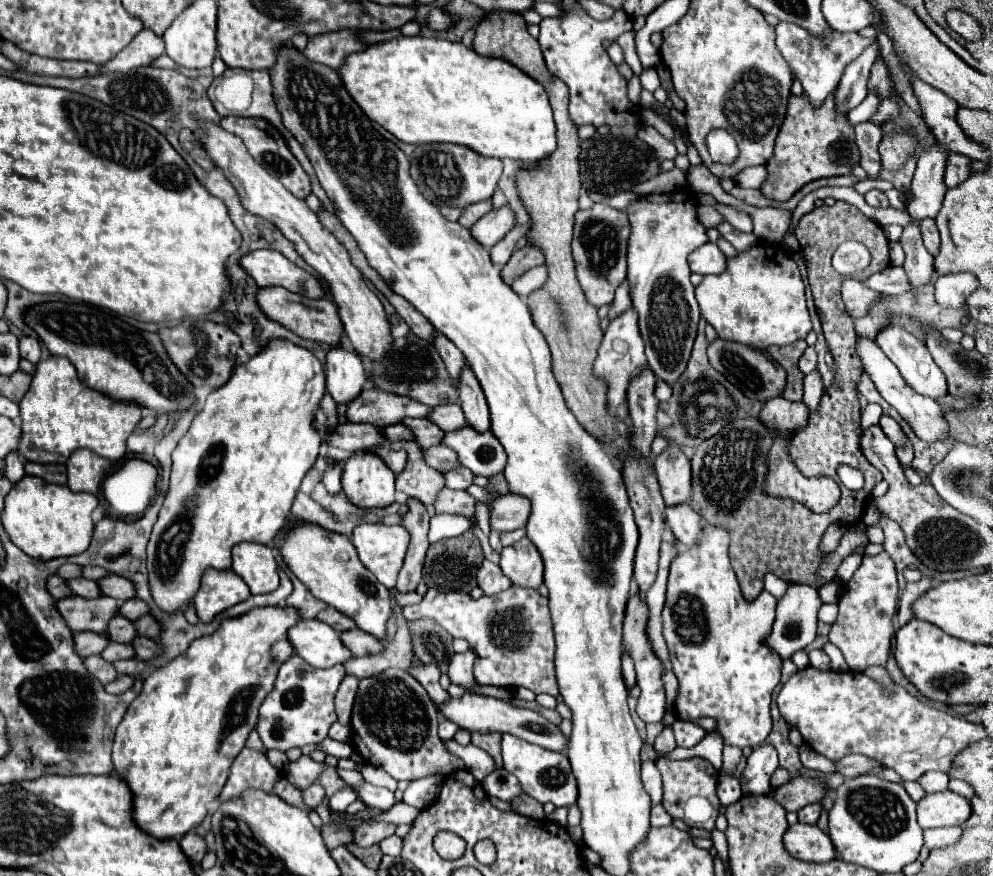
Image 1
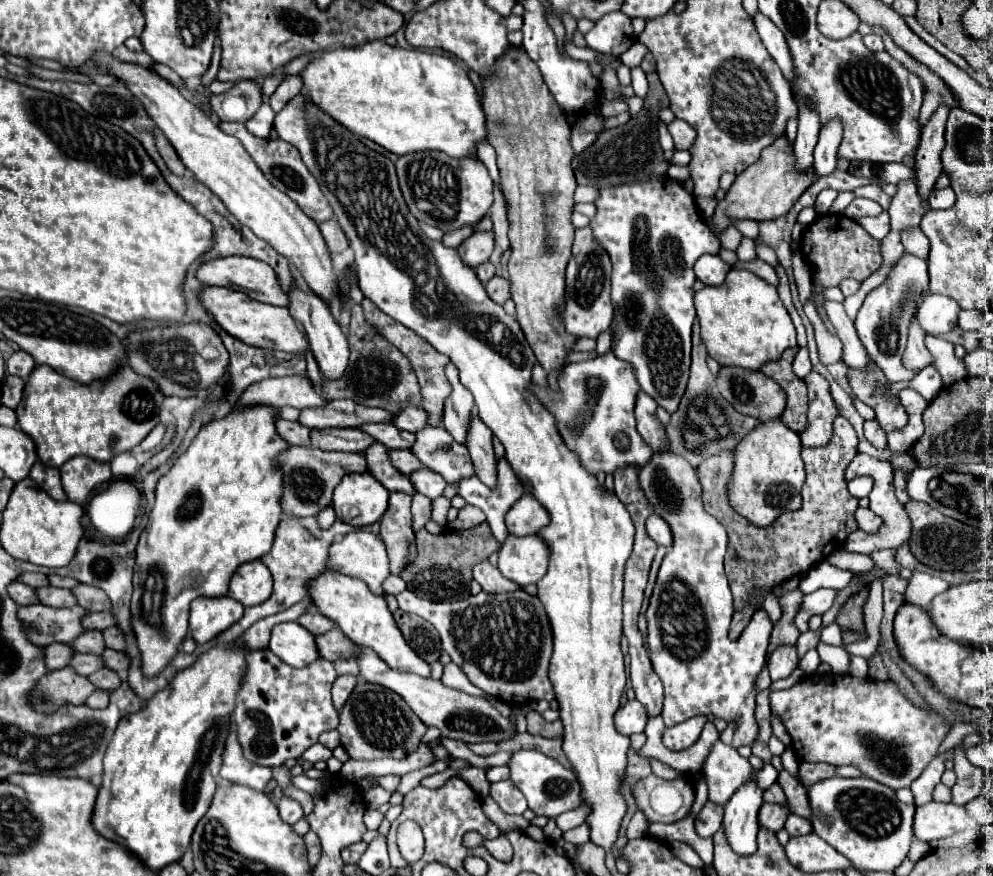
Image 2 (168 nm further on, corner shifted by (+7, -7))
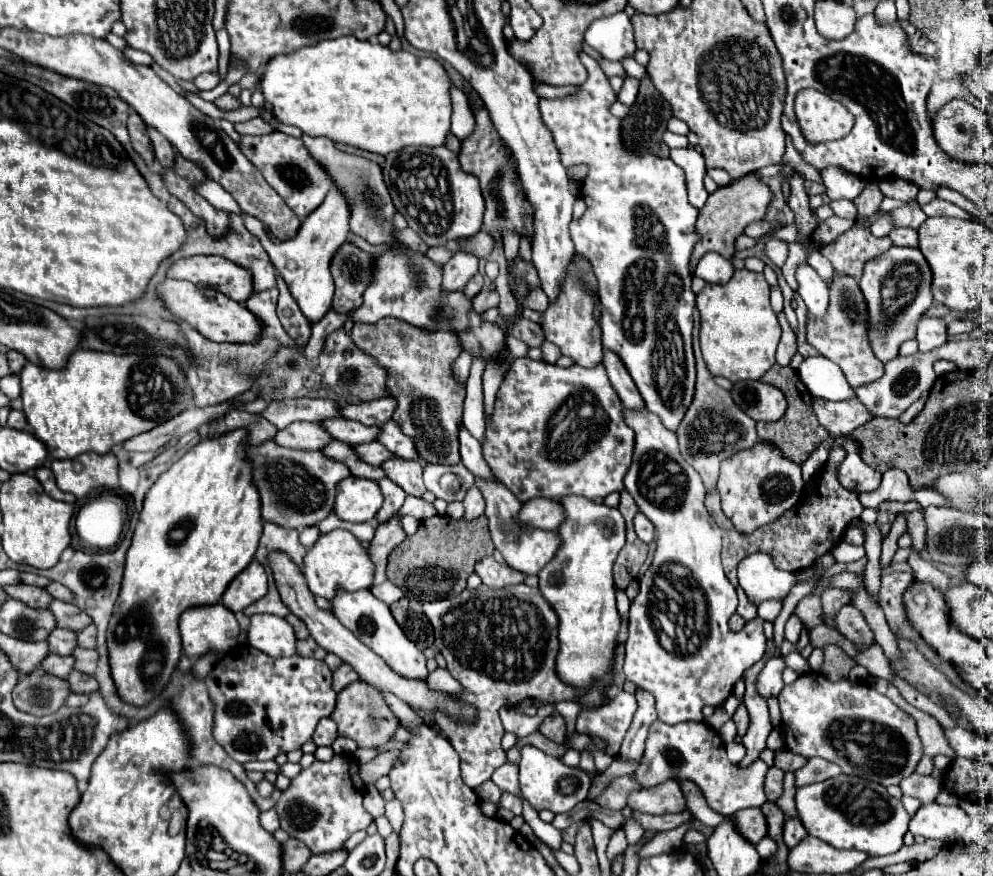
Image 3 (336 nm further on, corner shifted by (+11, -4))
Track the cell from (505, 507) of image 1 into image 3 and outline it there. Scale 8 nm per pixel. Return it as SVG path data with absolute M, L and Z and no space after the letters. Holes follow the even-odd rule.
M532 498L522 504L518 512L518 522L522 526L542 528L542 530L556 530L558 524L564 520L564 510L558 500L550 498Z

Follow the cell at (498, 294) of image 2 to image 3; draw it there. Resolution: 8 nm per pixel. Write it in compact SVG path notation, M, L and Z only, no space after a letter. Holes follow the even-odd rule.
M480 290L472 300L476 312L486 312L492 306L498 306L498 292L496 290Z

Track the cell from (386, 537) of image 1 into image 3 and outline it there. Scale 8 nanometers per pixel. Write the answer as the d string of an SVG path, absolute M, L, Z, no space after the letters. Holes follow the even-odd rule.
M332 530L328 534L322 534L318 542L310 548L310 552L304 556L304 576L314 596L332 600L338 588L352 590L352 592L362 590L362 588L372 588L374 562L370 560L368 550L362 546L362 542L352 532Z

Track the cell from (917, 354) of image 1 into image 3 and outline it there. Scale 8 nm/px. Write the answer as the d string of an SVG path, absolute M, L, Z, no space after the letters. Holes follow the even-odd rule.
M892 246L884 256L870 260L860 278L860 290L868 306L868 338L878 360L888 362L898 356L902 342L916 336L918 318L932 306L932 272L918 248Z

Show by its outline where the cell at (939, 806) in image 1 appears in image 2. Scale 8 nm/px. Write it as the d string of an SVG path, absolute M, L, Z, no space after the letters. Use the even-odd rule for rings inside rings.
M930 801L916 809L914 815L914 835L920 841L934 841L950 837L956 831L968 827L968 813L960 805Z

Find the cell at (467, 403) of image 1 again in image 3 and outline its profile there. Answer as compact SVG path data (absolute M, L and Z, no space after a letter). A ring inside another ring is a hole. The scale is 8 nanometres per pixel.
M476 476L476 486L486 500L486 516L490 522L490 534L492 534L496 550L504 556L504 560L510 568L514 568L522 574L538 574L554 558L554 554L560 546L558 534L518 524L516 514L520 510L520 500L500 480L484 480L484 478Z

